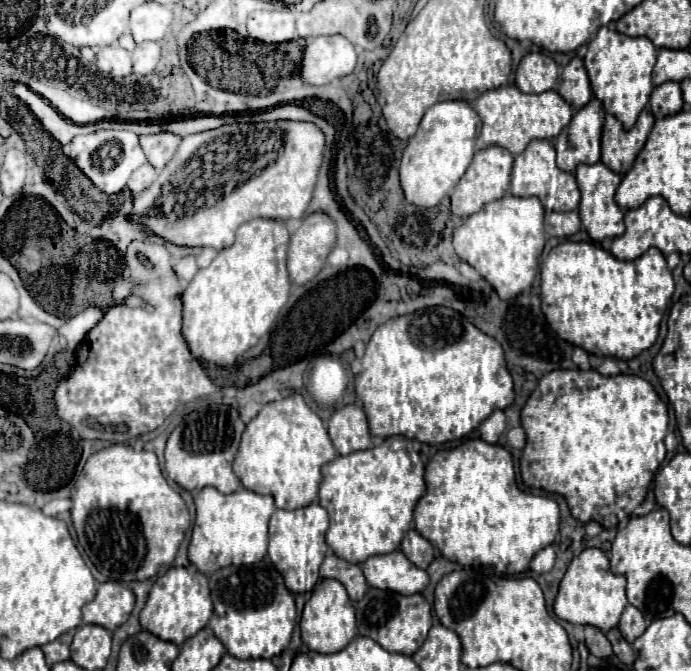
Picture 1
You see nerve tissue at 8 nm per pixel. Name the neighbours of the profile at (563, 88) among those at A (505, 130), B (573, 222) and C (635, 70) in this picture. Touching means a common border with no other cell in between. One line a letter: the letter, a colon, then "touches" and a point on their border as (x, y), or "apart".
A: touches (564, 99)
B: apart
C: touches (588, 77)

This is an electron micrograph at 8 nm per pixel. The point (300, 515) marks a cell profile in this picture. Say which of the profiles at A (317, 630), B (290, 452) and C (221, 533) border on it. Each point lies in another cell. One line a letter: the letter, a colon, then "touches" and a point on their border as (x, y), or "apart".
A: touches (314, 586)
B: touches (297, 507)
C: touches (267, 532)

